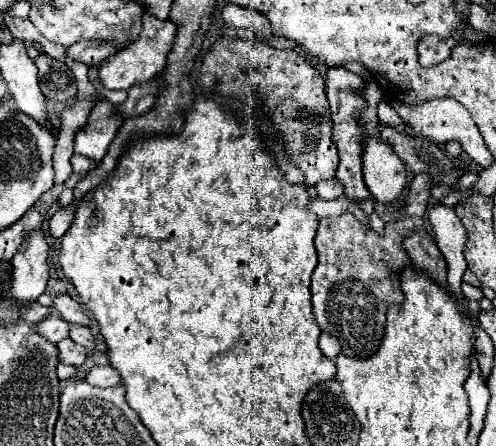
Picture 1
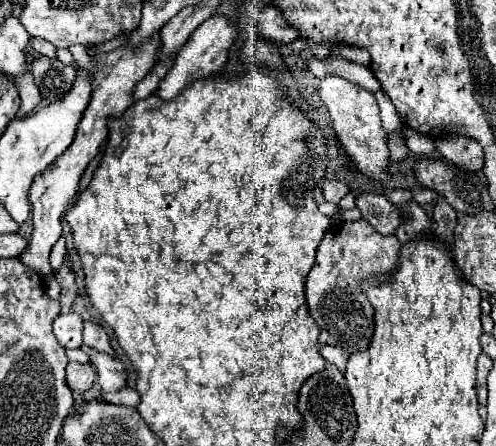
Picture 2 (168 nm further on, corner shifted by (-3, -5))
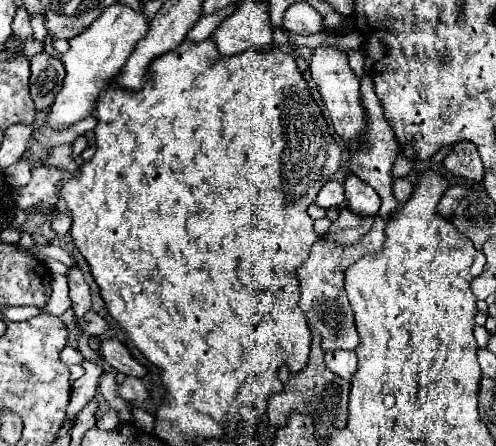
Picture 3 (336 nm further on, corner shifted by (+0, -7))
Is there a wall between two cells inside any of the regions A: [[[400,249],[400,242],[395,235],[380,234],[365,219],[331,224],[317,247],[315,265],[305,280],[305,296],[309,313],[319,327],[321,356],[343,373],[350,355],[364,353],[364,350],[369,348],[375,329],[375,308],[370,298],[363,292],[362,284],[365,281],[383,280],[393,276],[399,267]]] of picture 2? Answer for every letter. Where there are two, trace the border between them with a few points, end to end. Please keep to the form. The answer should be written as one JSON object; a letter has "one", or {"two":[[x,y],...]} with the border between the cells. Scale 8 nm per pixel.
{"A":{"two":[[320,345],[338,345],[349,355]]}}

